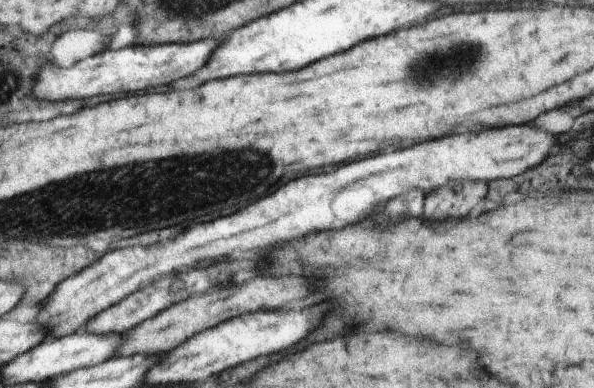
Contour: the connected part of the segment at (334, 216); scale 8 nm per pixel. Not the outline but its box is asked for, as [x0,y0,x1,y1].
[35,125,556,339]

